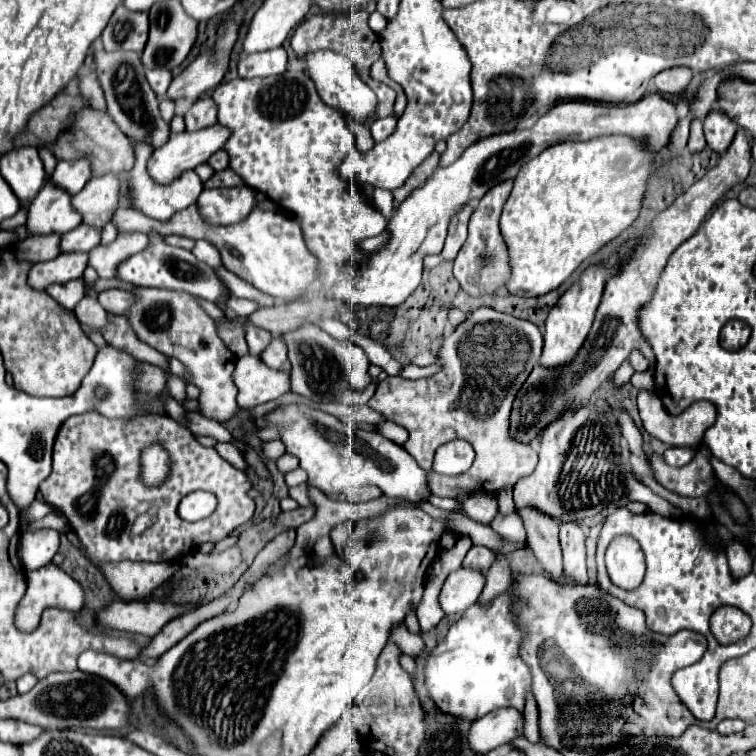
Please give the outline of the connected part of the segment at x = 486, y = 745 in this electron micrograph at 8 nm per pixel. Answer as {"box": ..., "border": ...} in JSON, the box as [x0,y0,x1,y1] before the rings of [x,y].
{"box":[469,708,525,752],"border":[[[497,708],[475,720],[469,730],[469,744],[475,752],[489,752],[501,744],[513,742],[523,736],[525,714],[517,708]]]}

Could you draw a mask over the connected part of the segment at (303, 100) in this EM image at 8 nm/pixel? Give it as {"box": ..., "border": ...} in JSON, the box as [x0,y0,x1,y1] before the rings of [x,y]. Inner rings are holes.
{"box":[211,70,387,266],"border":[[[287,70],[281,76],[269,78],[235,78],[213,88],[211,98],[217,104],[219,124],[231,130],[231,136],[223,146],[223,150],[229,152],[229,168],[239,174],[249,188],[263,192],[277,206],[299,216],[305,242],[321,262],[333,262],[341,266],[345,262],[363,260],[359,242],[381,234],[387,226],[387,220],[371,202],[367,202],[361,184],[349,182],[341,176],[341,160],[357,150],[357,138],[349,130],[345,116],[329,108],[319,98],[311,76],[305,70]]]}

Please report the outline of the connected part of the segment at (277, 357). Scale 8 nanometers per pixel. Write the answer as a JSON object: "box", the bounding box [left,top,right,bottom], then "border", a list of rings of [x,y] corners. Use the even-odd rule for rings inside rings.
{"box":[261,336,291,370],"border":[[[273,336],[269,346],[261,352],[261,360],[271,366],[271,368],[281,368],[281,370],[291,370],[289,358],[287,358],[287,348],[281,340],[281,336]]]}

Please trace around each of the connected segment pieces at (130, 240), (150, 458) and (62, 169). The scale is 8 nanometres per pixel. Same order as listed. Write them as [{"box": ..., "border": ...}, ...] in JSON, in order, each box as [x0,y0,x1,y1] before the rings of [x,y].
[{"box":[89,234,147,278],"border":[[[119,234],[103,250],[89,252],[89,266],[93,266],[101,278],[113,278],[115,268],[125,258],[141,252],[145,246],[147,246],[147,234]]]},{"box":[141,442,171,488],"border":[[[159,442],[145,446],[141,452],[141,482],[149,488],[161,486],[171,472],[171,460],[165,446]]]},{"box":[51,158,91,194],"border":[[[87,158],[59,160],[51,180],[71,194],[77,194],[91,178],[91,162]]]}]

